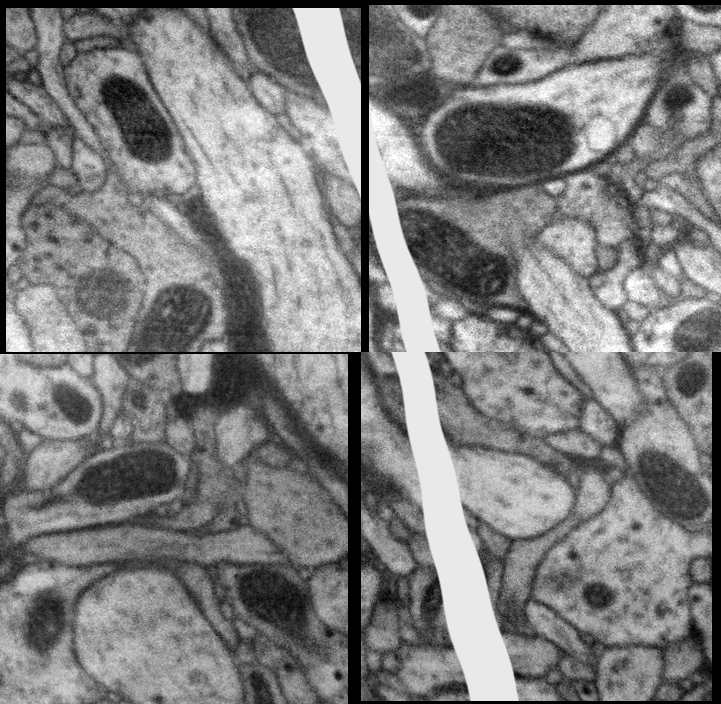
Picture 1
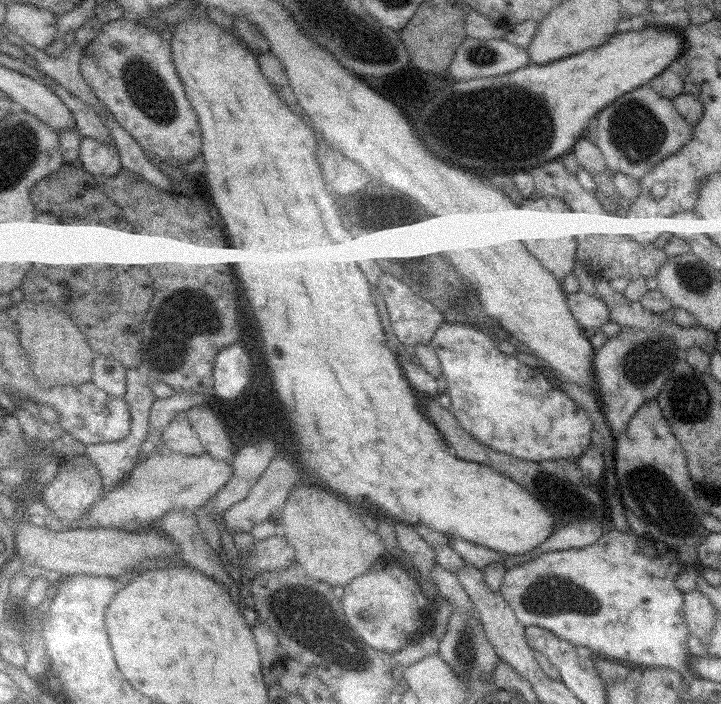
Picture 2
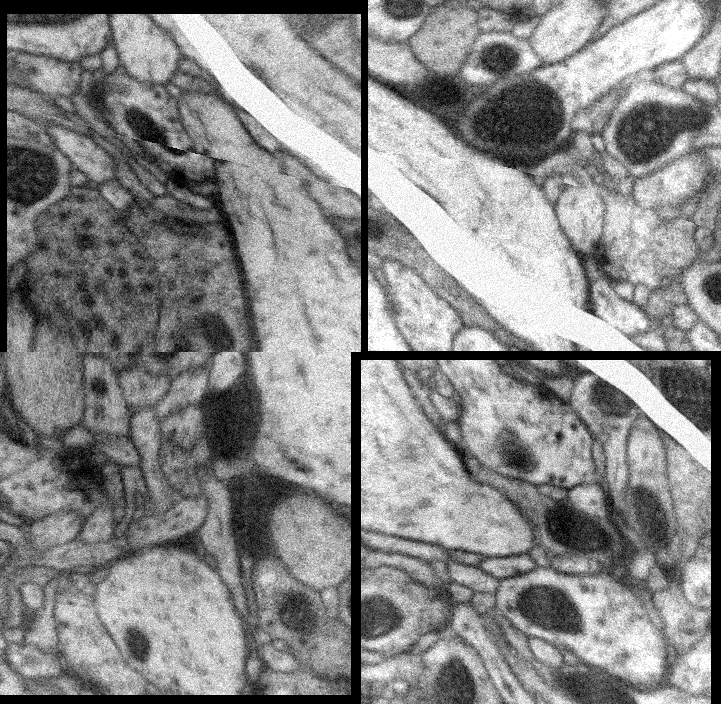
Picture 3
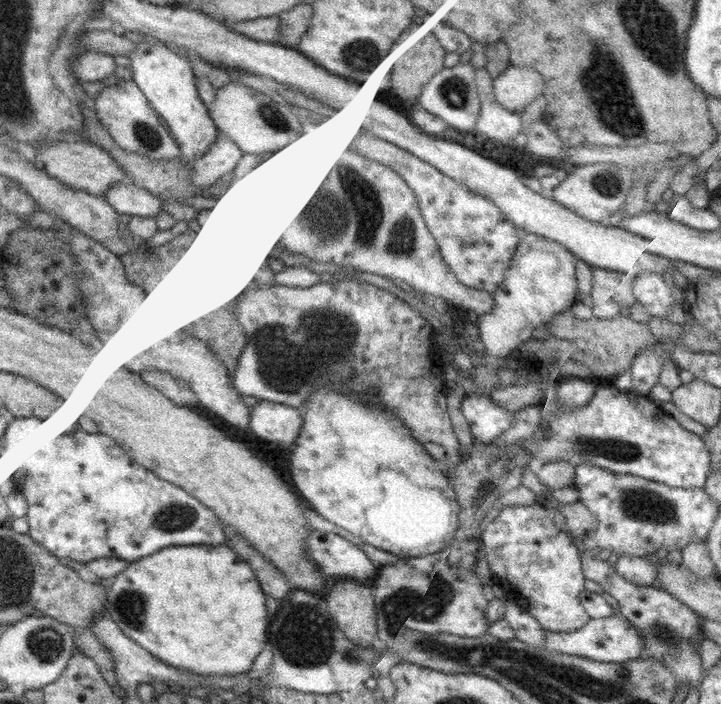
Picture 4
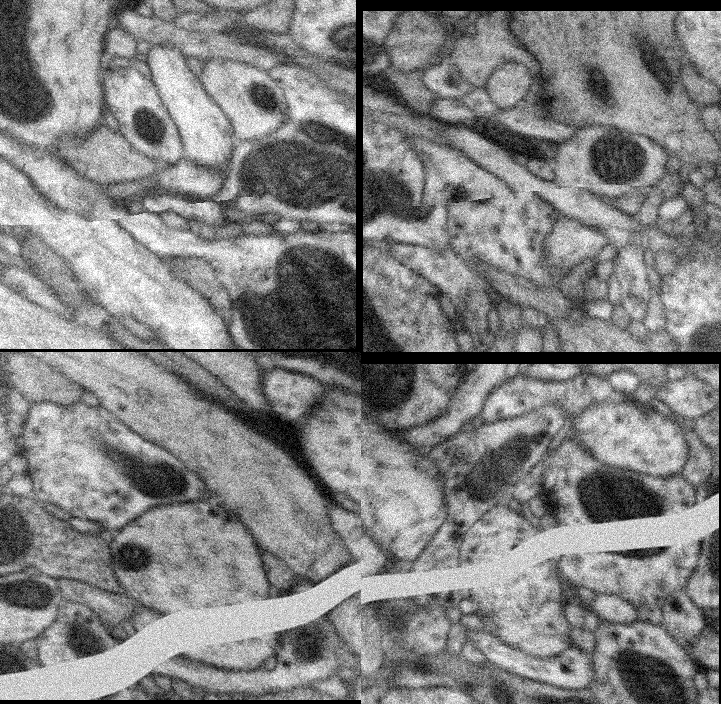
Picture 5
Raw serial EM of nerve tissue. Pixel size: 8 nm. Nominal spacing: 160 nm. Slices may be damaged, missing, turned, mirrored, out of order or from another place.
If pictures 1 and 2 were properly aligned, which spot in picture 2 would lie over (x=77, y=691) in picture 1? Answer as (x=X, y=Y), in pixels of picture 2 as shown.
(x=115, y=700)

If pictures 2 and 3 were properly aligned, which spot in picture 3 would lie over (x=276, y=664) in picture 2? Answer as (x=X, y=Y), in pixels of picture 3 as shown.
(x=262, y=662)

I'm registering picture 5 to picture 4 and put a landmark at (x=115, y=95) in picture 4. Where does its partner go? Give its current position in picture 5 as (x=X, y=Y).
(x=116, y=71)

